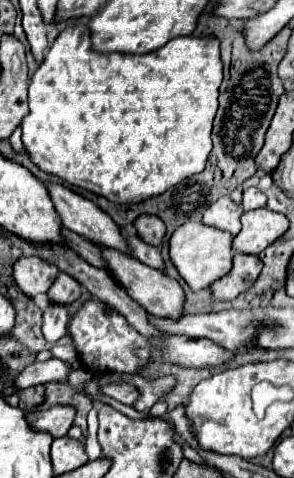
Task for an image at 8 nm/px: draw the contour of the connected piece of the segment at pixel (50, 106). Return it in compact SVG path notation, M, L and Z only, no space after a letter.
M72 24L66 26L60 36L54 40L52 48L48 50L44 62L38 66L38 70L34 72L32 80L30 80L30 88L28 88L28 102L30 102L30 112L28 116L22 120L22 142L24 148L28 150L30 158L34 164L38 164L40 170L54 174L62 180L66 180L72 186L90 190L94 194L106 196L110 202L116 204L126 204L126 202L142 202L150 196L162 194L164 190L168 190L170 186L174 186L176 182L184 180L186 176L198 174L200 170L204 170L206 158L212 150L212 120L218 108L218 88L222 84L222 74L224 74L224 64L220 58L220 50L218 50L218 38L216 36L178 36L172 38L168 44L164 44L162 48L158 48L156 52L150 54L120 54L120 52L108 52L102 54L98 50L92 48L92 32L88 28L88 24Z

